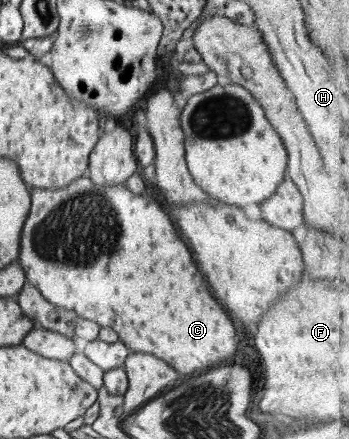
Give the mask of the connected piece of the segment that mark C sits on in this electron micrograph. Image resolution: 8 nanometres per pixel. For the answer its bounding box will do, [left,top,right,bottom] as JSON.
[18,176,237,374]

